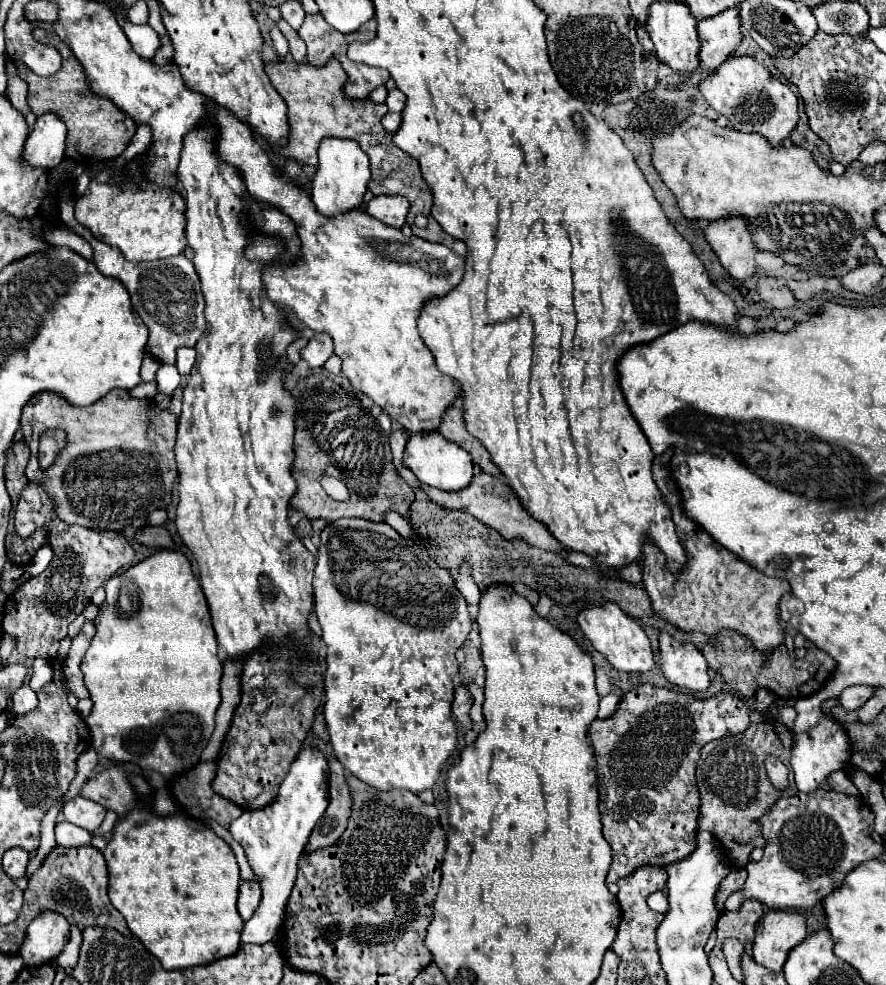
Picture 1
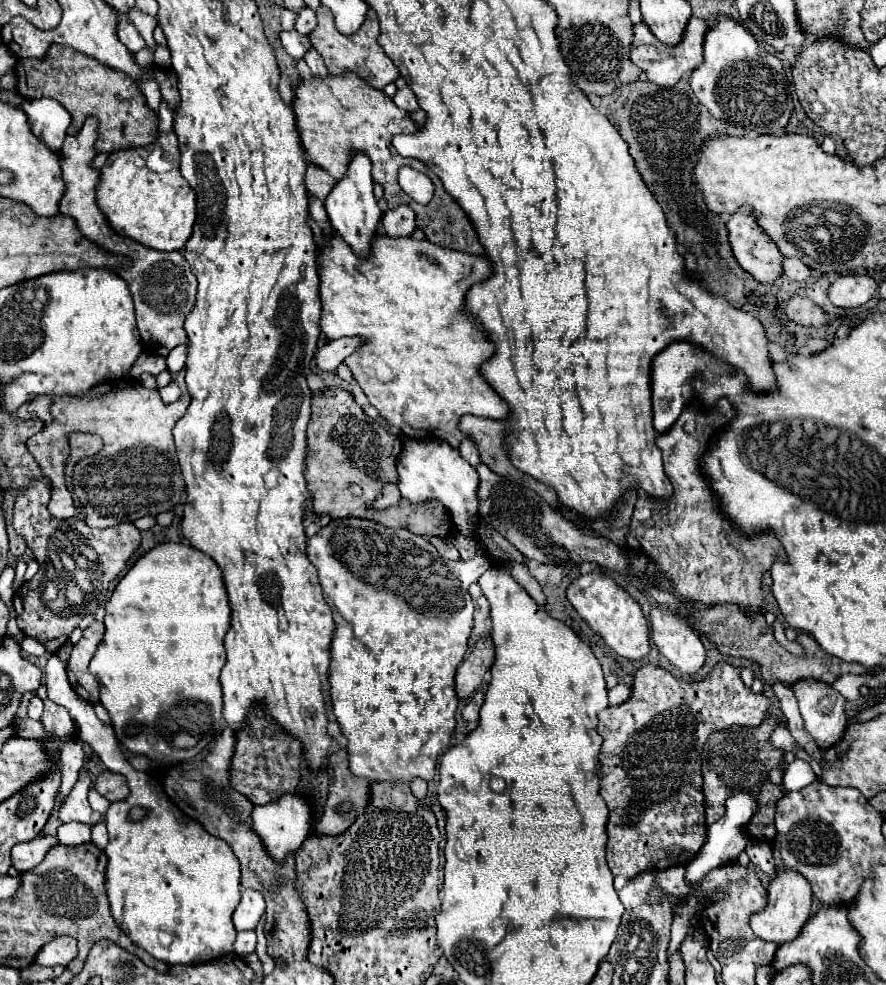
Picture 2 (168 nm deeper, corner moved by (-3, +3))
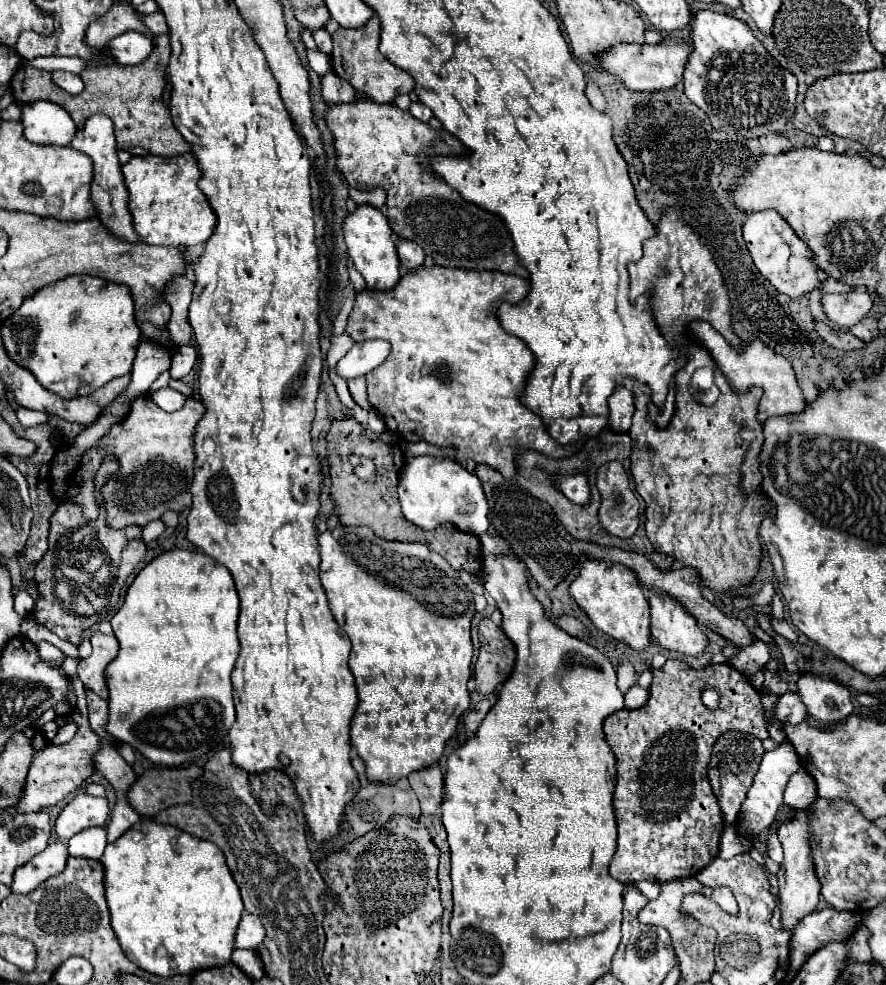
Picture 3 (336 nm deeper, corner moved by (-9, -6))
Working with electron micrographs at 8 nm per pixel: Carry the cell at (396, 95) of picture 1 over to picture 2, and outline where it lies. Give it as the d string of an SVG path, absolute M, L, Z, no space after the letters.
M404 86L402 90L398 90L396 96L394 96L394 102L396 102L396 106L400 106L402 110L408 110L408 112L414 112L414 110L420 108L418 100L416 100L416 94L412 92L410 86Z

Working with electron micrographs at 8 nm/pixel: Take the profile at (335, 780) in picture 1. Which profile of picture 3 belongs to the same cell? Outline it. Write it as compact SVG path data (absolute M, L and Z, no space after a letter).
M360 757L352 759L352 767L356 769L358 773L358 779L360 779L360 789L358 793L354 795L354 799L346 805L346 821L350 823L350 829L356 837L362 837L364 833L372 831L372 829L380 829L388 819L390 815L398 813L398 815L410 815L410 817L418 817L420 815L420 805L418 805L418 799L408 783L408 779L400 779L398 783L392 783L392 785L374 785L374 783L368 783L366 779L366 773L364 773L364 761Z

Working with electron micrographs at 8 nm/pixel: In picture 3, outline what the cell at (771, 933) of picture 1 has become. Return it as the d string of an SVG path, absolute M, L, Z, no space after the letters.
M798 811L792 821L780 825L780 829L778 829L778 839L784 847L784 861L782 861L776 877L778 877L778 895L782 901L780 921L786 931L792 931L796 927L796 923L800 923L800 919L814 913L818 907L818 901L820 901L820 883L814 875L814 863L808 857L810 847L808 847L808 829L806 827L808 827L808 813Z

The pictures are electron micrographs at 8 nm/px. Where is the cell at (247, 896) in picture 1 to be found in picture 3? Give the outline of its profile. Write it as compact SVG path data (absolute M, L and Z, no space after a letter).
M242 913L242 921L236 931L236 947L242 949L256 949L266 937L266 929L262 927L262 921L256 915Z

